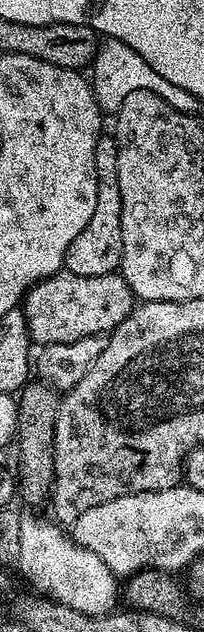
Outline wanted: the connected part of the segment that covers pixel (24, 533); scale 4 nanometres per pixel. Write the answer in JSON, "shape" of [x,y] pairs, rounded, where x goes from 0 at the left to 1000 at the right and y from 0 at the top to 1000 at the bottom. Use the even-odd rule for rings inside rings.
{"shape":[[[113,815],[98,826],[98,883],[78,899],[83,903],[167,905],[167,924],[211,945],[260,946],[353,965],[392,965],[392,972],[534,975],[583,960],[588,924],[559,903],[510,896],[466,873],[373,859],[358,847],[260,821]]]}

